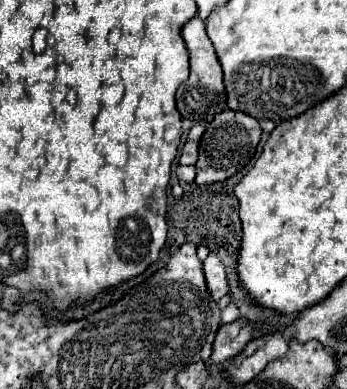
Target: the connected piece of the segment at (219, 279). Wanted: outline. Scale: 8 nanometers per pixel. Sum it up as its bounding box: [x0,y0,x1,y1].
[203,253,227,301]

